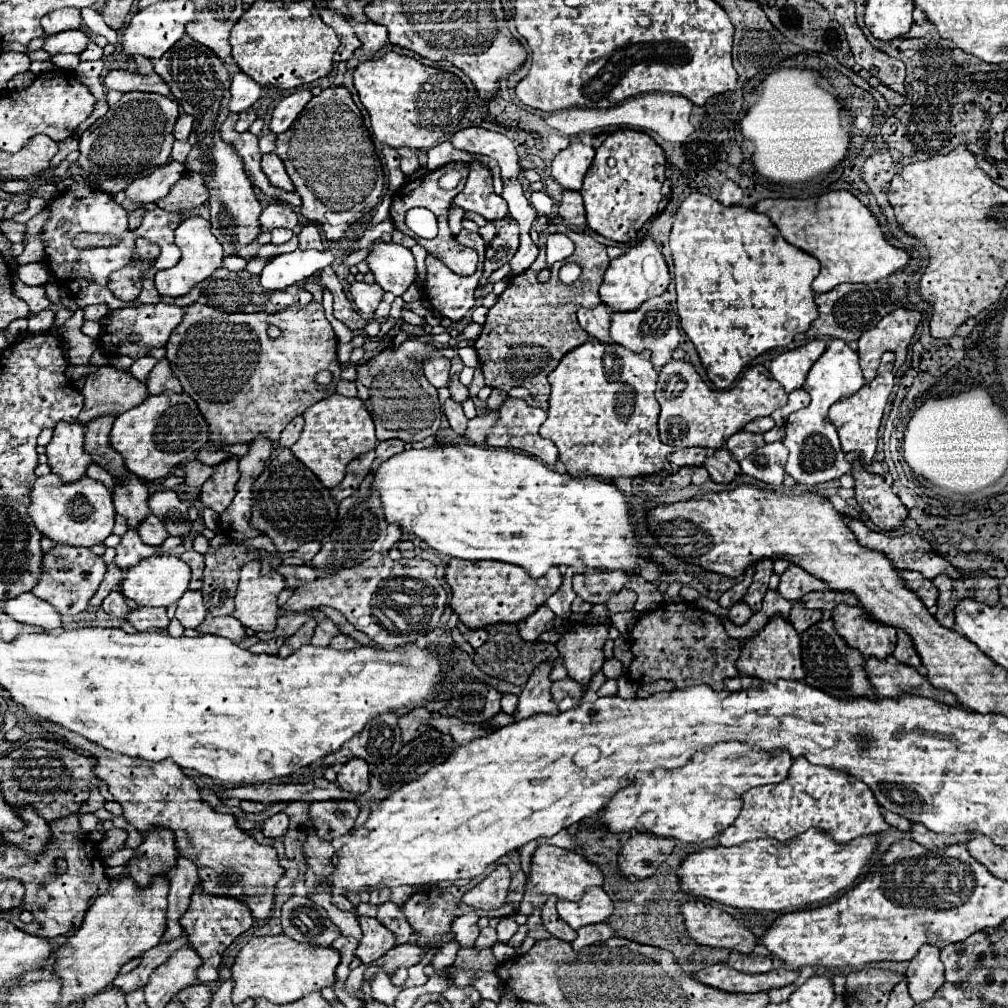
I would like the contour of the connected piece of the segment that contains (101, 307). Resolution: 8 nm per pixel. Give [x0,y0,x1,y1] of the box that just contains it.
[83,304,109,322]

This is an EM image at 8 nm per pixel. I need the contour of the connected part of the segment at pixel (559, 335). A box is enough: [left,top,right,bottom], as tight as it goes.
[475,222,611,402]

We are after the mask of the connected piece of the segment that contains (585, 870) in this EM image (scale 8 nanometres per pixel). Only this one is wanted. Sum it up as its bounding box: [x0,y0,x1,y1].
[519,844,603,914]

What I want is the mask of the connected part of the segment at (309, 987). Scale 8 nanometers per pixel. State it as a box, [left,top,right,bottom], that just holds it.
[231,934,339,1004]

